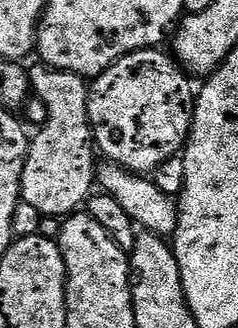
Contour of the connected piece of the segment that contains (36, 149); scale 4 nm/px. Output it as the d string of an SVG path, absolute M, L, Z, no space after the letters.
M73 88L69 94L65 90L60 94L43 92L39 98L47 109L47 119L27 147L23 175L19 177L21 198L39 214L74 214L86 203L97 182L97 150L87 115L87 95Z

